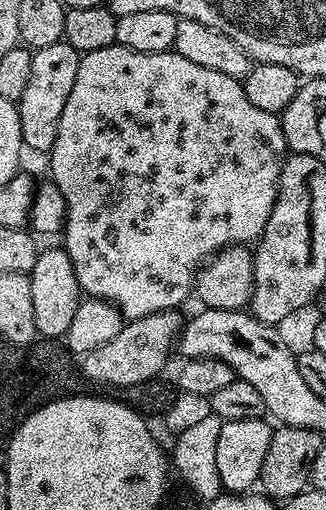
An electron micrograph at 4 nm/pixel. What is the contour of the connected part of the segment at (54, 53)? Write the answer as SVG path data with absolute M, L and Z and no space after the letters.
M62 41L34 48L29 85L25 85L25 93L21 93L17 104L23 146L28 152L50 153L53 149L53 141L57 141L57 125L61 121L62 111L65 110L65 101L69 101L73 81L77 81L80 54L77 49L73 49L73 45Z

